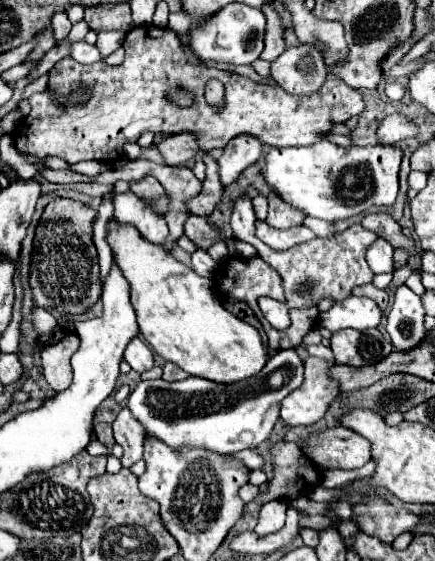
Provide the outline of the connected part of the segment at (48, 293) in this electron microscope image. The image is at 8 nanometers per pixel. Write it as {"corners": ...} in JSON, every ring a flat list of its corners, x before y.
{"corners":[[55,197,43,209,35,229,33,253,29,263,29,285,39,307,53,307,63,315,81,315,91,309,101,295,97,249,93,245,91,221,95,211,67,197]]}

